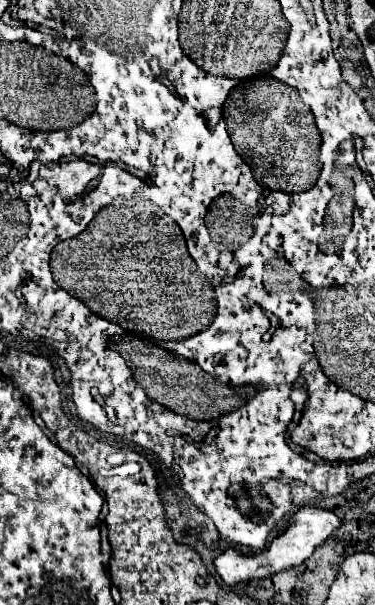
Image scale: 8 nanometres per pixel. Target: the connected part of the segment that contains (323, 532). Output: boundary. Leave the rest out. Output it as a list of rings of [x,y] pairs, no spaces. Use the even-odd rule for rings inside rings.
[[[303,506],[291,516],[291,524],[285,528],[285,532],[281,532],[279,536],[275,536],[271,540],[269,548],[265,548],[263,552],[253,554],[253,556],[245,556],[239,550],[229,548],[215,560],[215,568],[217,568],[219,576],[223,578],[223,582],[229,586],[235,586],[235,584],[241,584],[241,582],[247,582],[253,578],[265,578],[265,576],[277,574],[285,568],[303,564],[313,554],[313,550],[319,544],[323,544],[331,536],[331,532],[339,526],[341,526],[341,518],[335,512],[315,508],[315,506]]]

